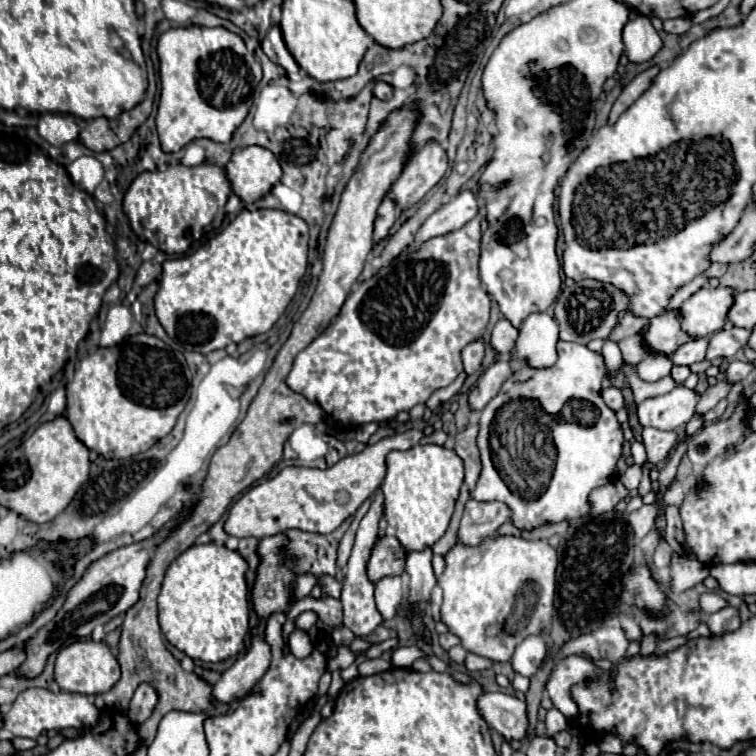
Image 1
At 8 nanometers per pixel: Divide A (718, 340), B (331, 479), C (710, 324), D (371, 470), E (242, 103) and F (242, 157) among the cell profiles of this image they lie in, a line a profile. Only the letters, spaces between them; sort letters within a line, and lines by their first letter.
A
B D
C
E
F

